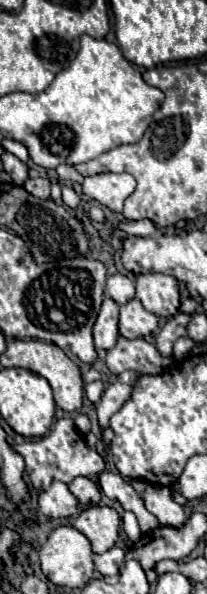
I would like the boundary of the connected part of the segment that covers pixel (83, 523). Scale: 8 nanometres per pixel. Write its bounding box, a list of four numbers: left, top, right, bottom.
[72,506,120,554]

